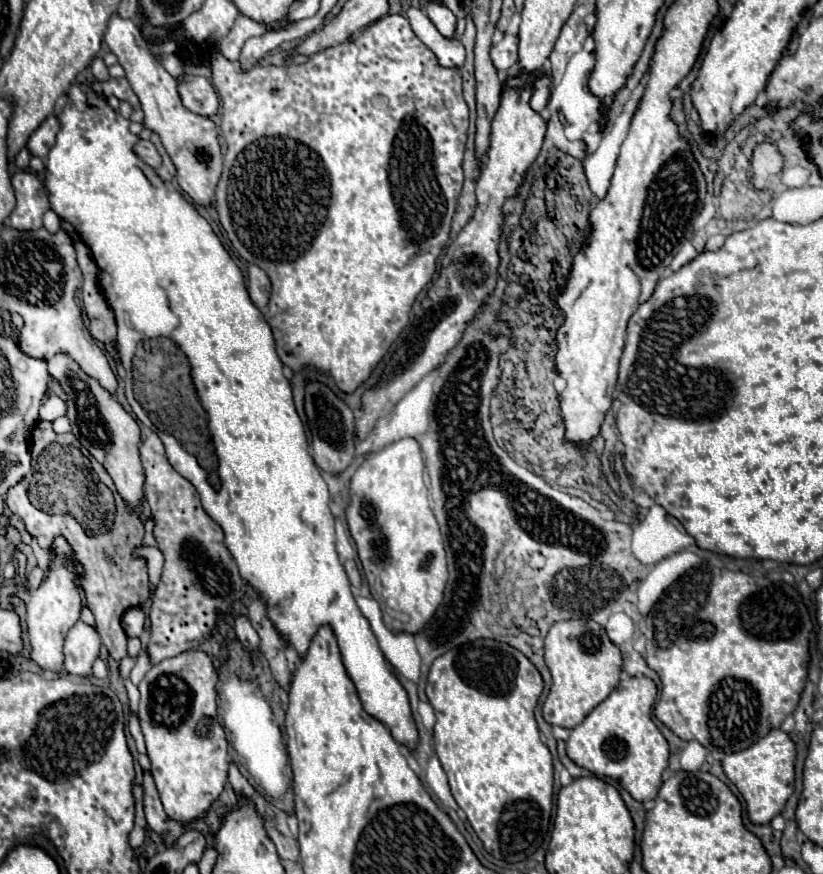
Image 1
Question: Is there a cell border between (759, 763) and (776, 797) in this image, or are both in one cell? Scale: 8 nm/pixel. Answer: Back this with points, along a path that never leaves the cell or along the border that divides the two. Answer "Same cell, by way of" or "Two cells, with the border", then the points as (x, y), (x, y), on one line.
Same cell, by way of (770, 773), (781, 792)

